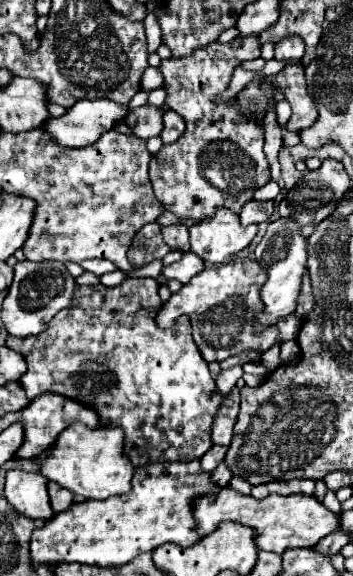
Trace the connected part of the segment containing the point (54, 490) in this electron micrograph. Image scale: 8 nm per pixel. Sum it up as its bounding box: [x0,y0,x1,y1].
[49,482,73,514]

